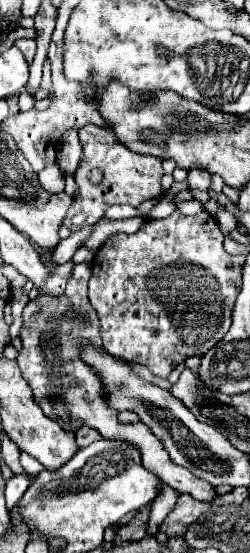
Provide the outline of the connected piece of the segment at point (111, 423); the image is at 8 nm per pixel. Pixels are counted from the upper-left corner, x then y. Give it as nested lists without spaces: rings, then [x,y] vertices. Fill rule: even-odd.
[[[77,264],[61,300],[53,300],[53,296],[49,296],[49,300],[37,298],[25,306],[23,328],[19,334],[23,350],[17,358],[21,376],[29,382],[35,400],[45,416],[57,420],[57,424],[69,428],[69,432],[75,432],[81,424],[85,424],[99,430],[99,434],[107,440],[129,440],[131,444],[137,444],[137,448],[141,448],[141,458],[145,460],[145,466],[151,472],[157,472],[157,476],[167,486],[171,486],[179,494],[191,494],[197,500],[211,502],[213,498],[217,498],[215,486],[205,480],[197,480],[187,468],[173,464],[173,460],[169,460],[169,454],[161,448],[161,442],[149,432],[149,428],[145,428],[145,424],[121,424],[117,420],[117,410],[109,408],[105,400],[101,400],[101,380],[97,380],[97,376],[93,376],[93,370],[79,360],[77,340],[97,340],[97,344],[101,344],[99,318],[87,298],[89,278],[91,266]]]

